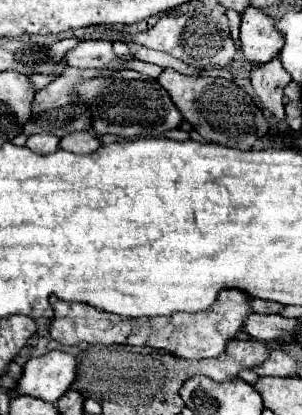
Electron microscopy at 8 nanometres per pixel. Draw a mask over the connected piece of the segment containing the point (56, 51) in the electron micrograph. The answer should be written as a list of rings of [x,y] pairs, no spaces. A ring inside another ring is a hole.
[[[76,37],[63,39],[56,42],[50,47],[49,50],[51,60],[55,61],[56,63],[60,62],[61,58],[65,56],[69,50],[75,48],[79,42],[80,40]]]

